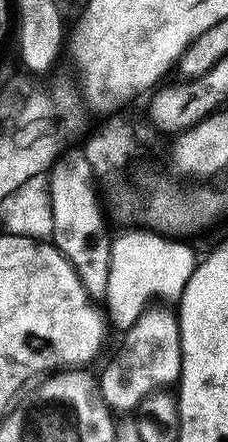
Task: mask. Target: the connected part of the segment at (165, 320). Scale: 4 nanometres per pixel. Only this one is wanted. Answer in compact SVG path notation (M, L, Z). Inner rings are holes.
M151 305L124 331L118 359L100 373L102 399L111 411L133 411L154 390L170 388L182 376L182 333L173 309Z

